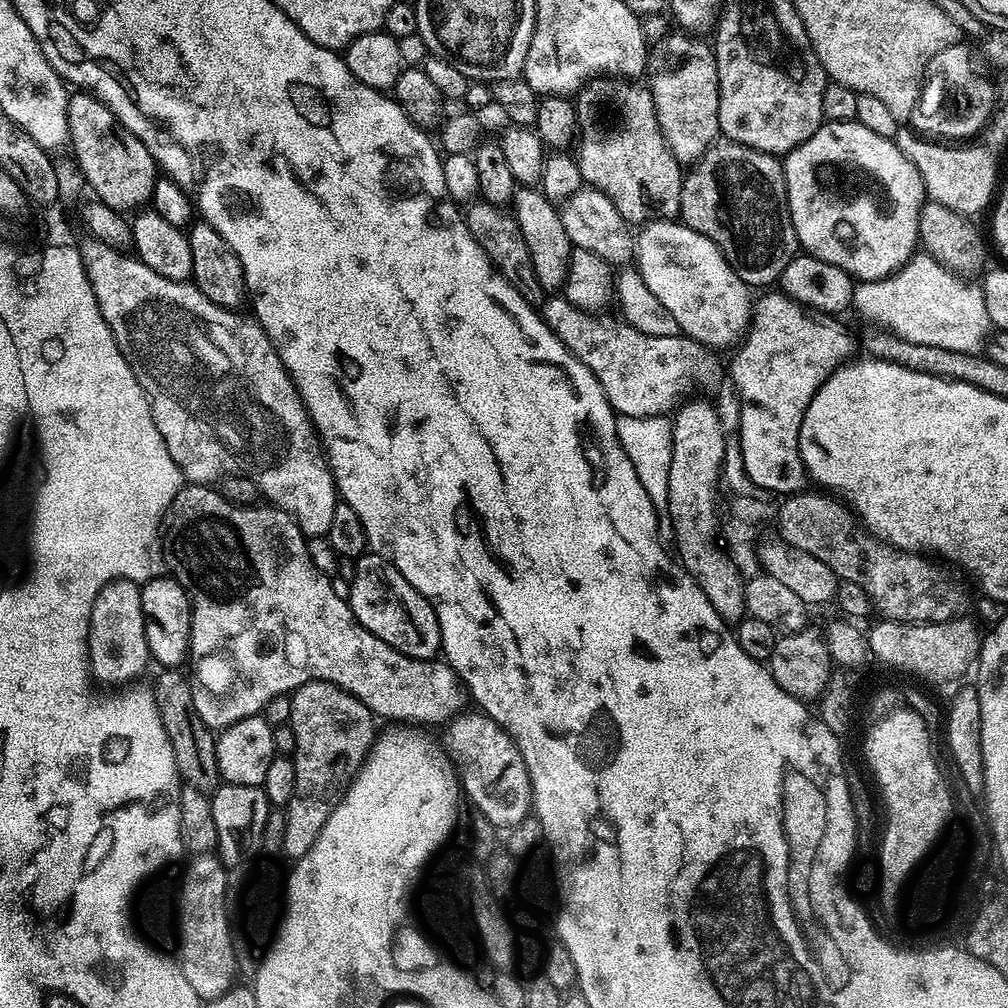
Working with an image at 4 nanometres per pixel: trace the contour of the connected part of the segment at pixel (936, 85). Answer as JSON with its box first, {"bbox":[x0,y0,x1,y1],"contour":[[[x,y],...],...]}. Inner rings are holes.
{"bbox":[911,42,996,140],"contour":[[[957,42],[939,51],[927,64],[919,102],[912,112],[911,127],[930,138],[951,140],[979,135],[996,107],[995,85],[974,72],[969,50]]]}

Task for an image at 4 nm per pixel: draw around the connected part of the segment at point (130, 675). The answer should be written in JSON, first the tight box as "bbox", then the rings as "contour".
{"bbox":[88,580,150,686],"contour":[[[112,580],[94,598],[94,606],[90,614],[88,627],[88,666],[93,681],[100,684],[126,684],[128,686],[135,676],[144,672],[144,667],[150,664],[150,653],[146,642],[146,626],[142,614],[142,598],[140,597],[141,585],[135,580]]]}

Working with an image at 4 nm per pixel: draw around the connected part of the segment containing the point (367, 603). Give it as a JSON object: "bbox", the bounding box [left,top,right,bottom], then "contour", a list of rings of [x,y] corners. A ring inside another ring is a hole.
{"bbox":[348,554,442,660],"contour":[[[365,554],[359,557],[355,564],[356,573],[351,573],[350,576],[352,585],[348,599],[348,607],[352,610],[352,619],[358,621],[366,630],[370,630],[370,634],[374,634],[374,638],[382,638],[382,642],[386,642],[386,646],[390,646],[410,658],[415,660],[433,659],[441,651],[442,641],[438,618],[434,614],[430,602],[425,596],[418,594],[418,590],[414,590],[414,586],[410,586],[410,582],[406,582],[406,578],[402,578],[402,574],[398,574],[398,570],[380,556]]]}

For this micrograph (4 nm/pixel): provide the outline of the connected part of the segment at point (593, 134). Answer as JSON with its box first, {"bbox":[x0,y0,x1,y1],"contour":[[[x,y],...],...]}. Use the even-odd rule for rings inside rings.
{"bbox":[574,74,685,225],"contour":[[[601,74],[585,83],[574,103],[578,144],[580,140],[574,159],[581,181],[606,194],[629,225],[676,220],[685,173],[660,133],[651,90],[623,76]]]}

